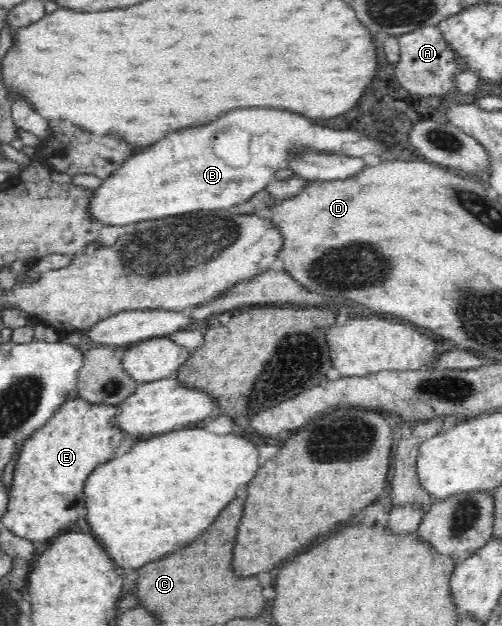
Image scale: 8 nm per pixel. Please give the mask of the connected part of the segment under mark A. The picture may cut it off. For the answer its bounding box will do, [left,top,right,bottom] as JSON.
[394,25,464,97]

